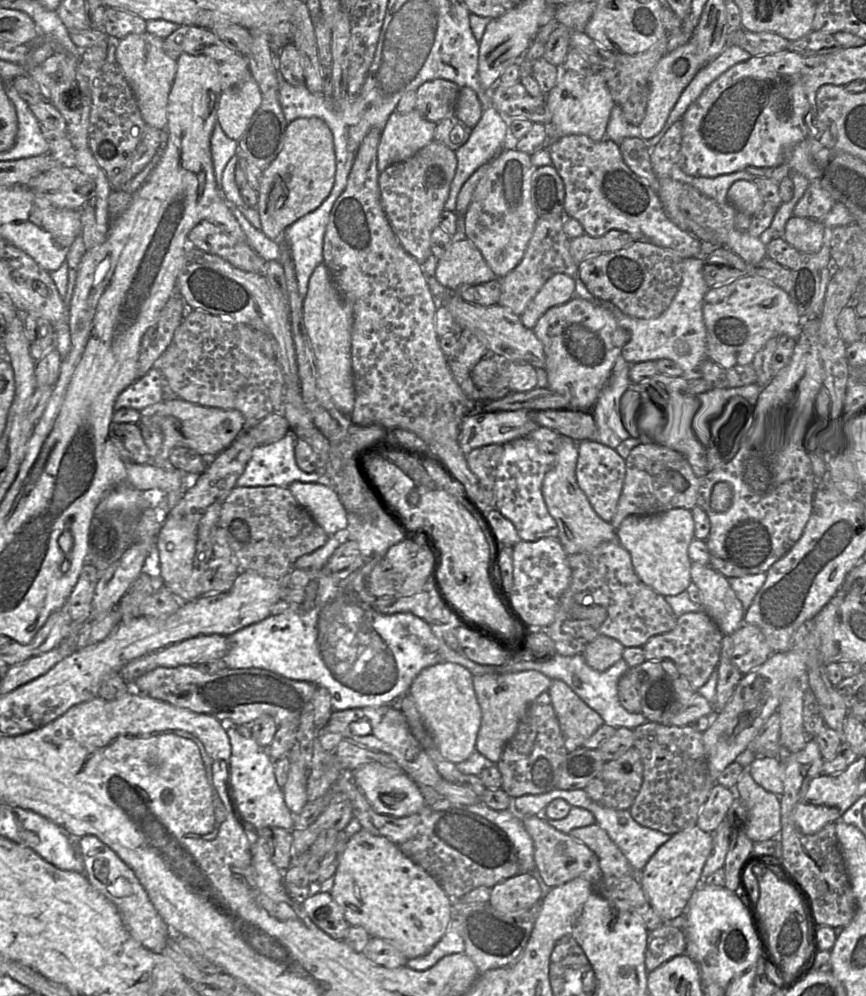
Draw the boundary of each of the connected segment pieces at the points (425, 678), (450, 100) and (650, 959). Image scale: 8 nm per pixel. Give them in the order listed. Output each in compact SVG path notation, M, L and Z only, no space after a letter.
M443 661L423 669L408 690L439 752L454 764L465 761L476 750L482 712L473 678L464 666Z
M434 79L416 90L415 109L427 120L438 123L455 115L460 87L446 79Z
M663 923L649 931L645 952L645 965L648 972L663 963L686 952L686 936L677 925Z

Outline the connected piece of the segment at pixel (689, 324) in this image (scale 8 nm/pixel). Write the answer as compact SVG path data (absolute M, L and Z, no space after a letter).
M683 258L682 279L669 307L658 317L651 319L634 318L624 314L610 301L591 294L580 277L575 277L575 295L611 311L618 324L630 333L629 341L621 351L621 358L630 364L643 361L669 359L682 369L682 381L686 386L699 384L699 366L707 358L707 332L703 321L703 298L708 291L703 277L702 258Z

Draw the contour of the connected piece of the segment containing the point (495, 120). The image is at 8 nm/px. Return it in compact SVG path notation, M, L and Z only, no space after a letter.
M493 106L484 109L479 122L472 128L469 139L455 151L457 168L448 199L444 204L445 210L456 211L457 198L462 186L480 166L489 163L502 149L515 148L518 139L511 139L508 121Z

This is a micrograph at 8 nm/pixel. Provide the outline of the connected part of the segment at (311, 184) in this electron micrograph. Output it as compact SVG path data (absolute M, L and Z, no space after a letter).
M317 117L297 118L288 123L281 151L263 171L258 190L257 210L261 218L261 230L272 240L279 241L284 231L296 220L318 208L330 194L336 172L333 135L326 122Z

